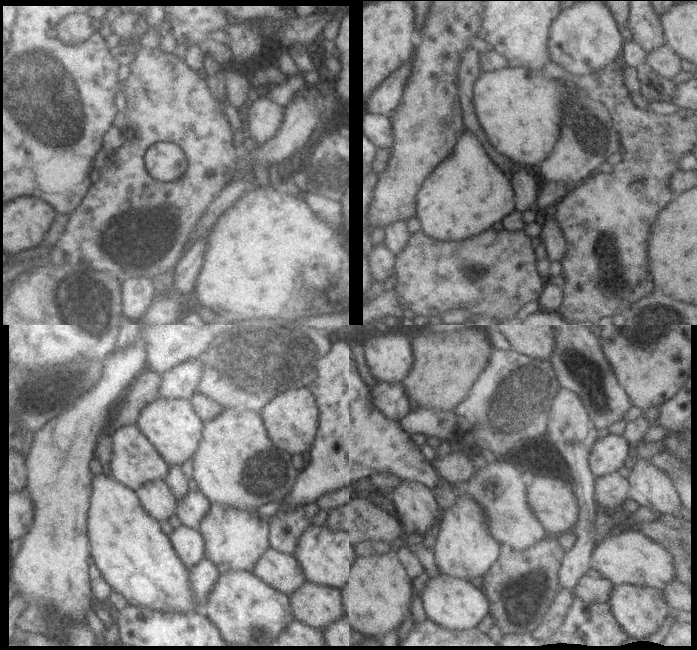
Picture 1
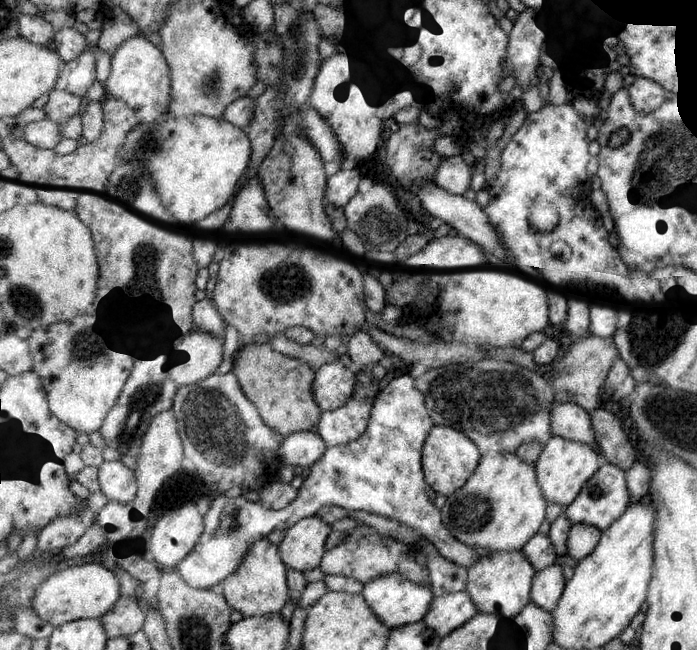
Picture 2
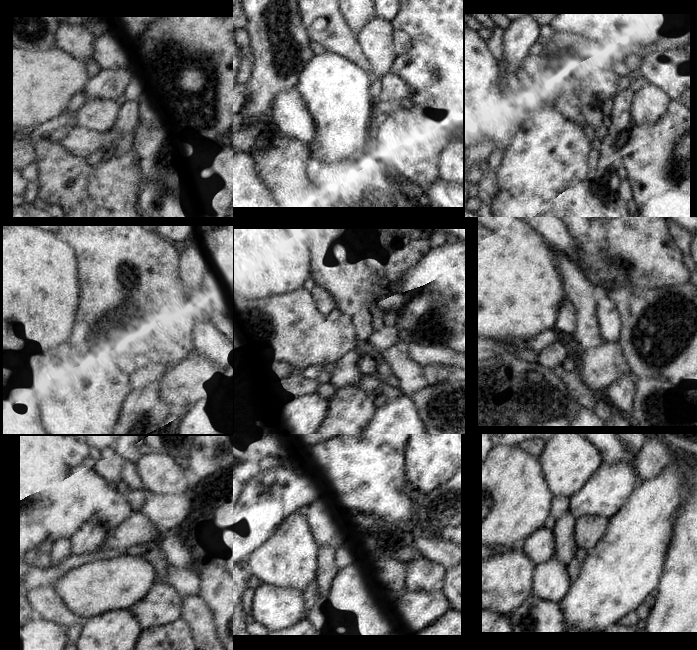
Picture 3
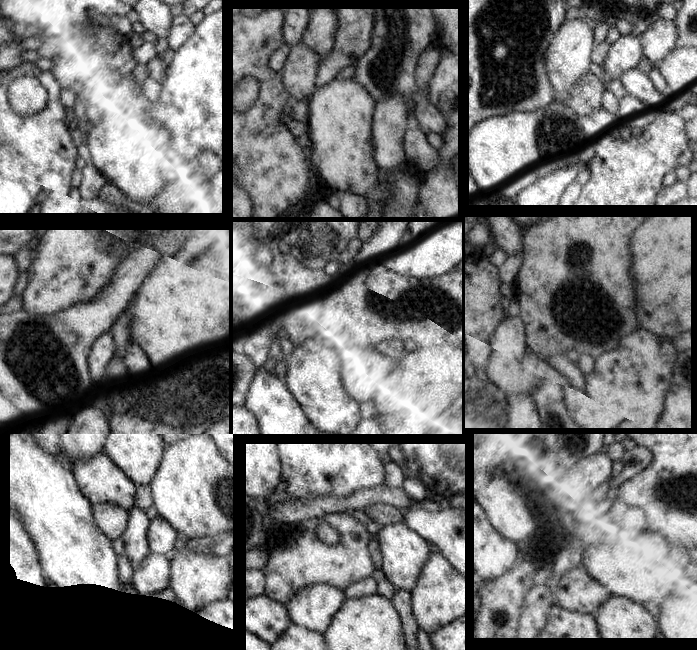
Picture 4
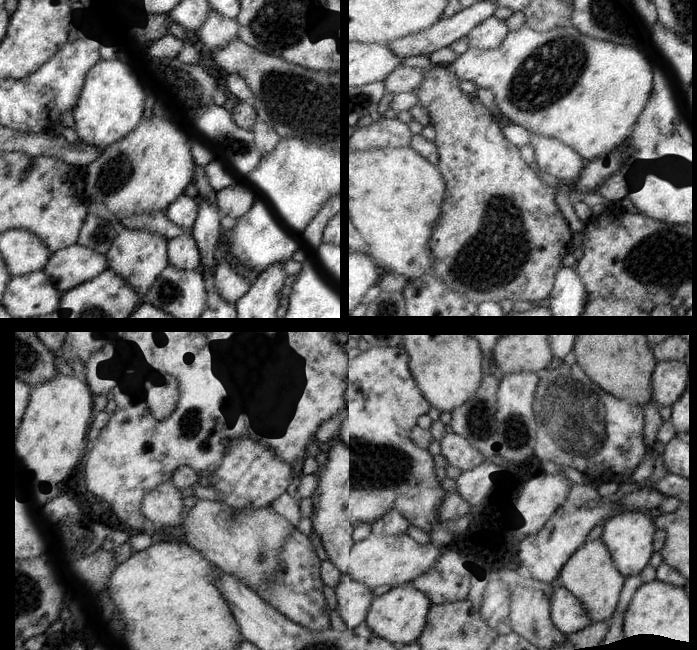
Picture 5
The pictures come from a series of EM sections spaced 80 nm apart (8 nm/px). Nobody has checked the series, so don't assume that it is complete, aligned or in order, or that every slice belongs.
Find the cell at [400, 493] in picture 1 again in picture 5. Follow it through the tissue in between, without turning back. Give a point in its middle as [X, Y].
[631, 537]

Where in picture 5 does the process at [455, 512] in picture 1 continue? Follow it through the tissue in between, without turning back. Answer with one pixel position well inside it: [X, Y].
[592, 574]

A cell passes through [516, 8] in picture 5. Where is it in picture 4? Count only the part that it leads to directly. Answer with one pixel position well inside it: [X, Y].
[624, 55]

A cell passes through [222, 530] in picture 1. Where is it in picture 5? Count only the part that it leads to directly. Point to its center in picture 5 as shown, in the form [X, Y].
[139, 257]

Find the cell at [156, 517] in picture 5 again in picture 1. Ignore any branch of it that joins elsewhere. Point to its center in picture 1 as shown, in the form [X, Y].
[265, 118]

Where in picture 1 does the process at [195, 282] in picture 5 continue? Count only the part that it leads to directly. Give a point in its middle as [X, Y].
[202, 577]

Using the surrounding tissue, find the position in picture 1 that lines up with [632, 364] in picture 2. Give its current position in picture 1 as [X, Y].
[113, 330]

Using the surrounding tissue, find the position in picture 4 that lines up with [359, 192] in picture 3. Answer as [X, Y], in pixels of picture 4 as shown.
[337, 228]

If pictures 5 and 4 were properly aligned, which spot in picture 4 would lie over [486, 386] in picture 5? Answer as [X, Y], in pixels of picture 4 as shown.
[552, 410]

